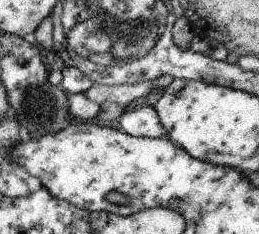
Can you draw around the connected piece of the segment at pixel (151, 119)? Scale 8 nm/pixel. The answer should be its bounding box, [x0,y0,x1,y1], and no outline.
[120,96,167,138]

